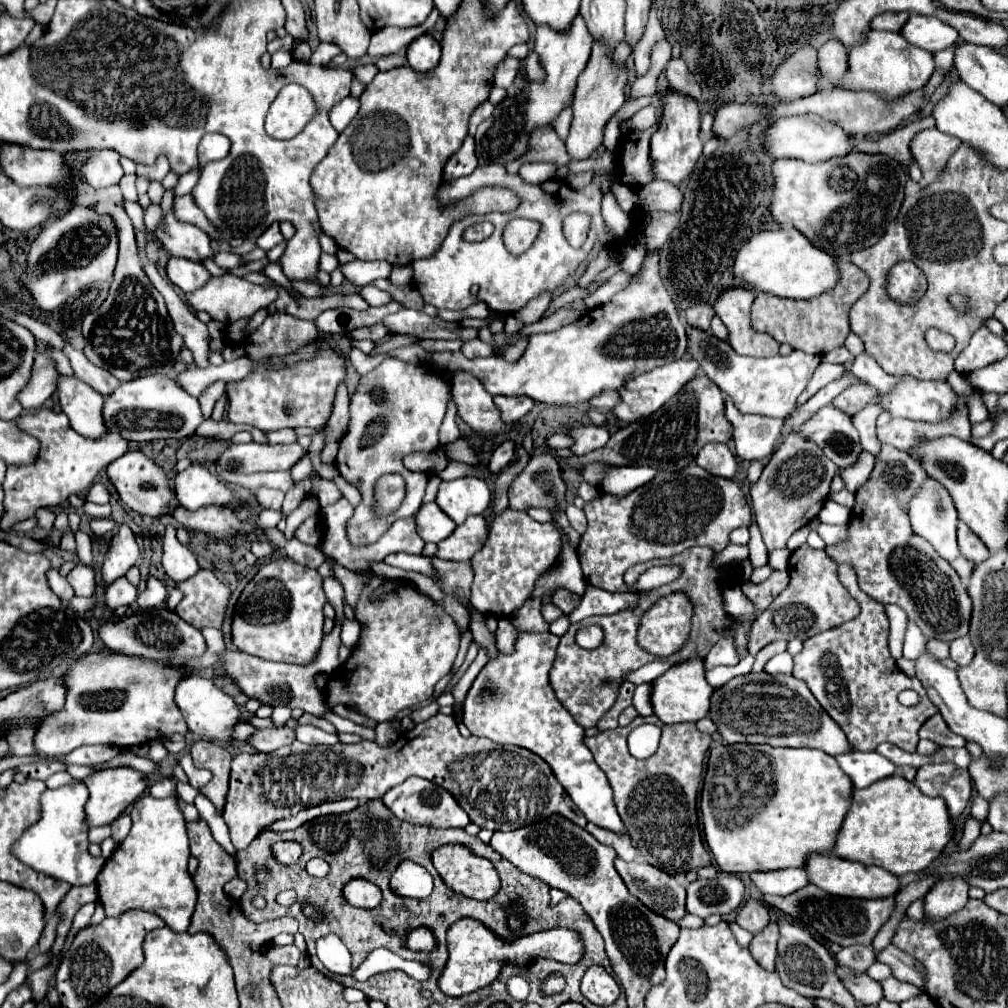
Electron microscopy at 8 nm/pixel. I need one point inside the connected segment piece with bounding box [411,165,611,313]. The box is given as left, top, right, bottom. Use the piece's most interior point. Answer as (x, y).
(443, 280)

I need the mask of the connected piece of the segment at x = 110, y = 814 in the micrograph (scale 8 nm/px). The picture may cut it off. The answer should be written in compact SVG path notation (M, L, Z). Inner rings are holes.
M109 767L85 779L91 793L85 813L89 827L109 825L147 789L147 775L133 767Z

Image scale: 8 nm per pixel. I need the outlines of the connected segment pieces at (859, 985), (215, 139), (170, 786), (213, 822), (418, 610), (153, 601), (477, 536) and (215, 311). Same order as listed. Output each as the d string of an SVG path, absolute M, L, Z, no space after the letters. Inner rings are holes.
M837 967L837 975L843 981L845 989L849 989L849 993L863 1005L877 1005L883 999L883 987L879 983L875 983L871 977L867 975L851 975L847 969Z
M205 135L199 143L199 165L207 165L209 161L219 161L229 153L229 139L223 135Z
M164 778L163 780L154 783L149 788L149 794L153 797L157 797L160 799L173 797L175 794L175 791L176 791L176 786L171 780L167 778Z
M199 793L199 795L195 797L195 807L197 807L201 819L207 821L207 825L209 825L209 829L211 829L215 841L217 841L229 855L235 855L235 847L233 847L231 841L229 841L227 825L225 825L225 821L223 821L221 813L217 811L217 807L215 807L203 793Z
M375 575L363 591L355 615L367 627L349 661L329 677L325 689L327 707L335 703L353 705L377 723L389 721L399 711L427 701L437 681L449 675L459 651L455 621L421 591L399 589L399 593L387 595L385 601L371 603L369 593L381 581L383 577Z
M149 577L147 581L147 589L143 593L137 595L137 603L139 607L155 607L155 605L161 605L167 597L167 589L161 581L157 581L155 577Z
M483 515L467 517L465 523L457 525L453 535L437 543L437 559L443 561L469 561L485 543L487 527Z
M232 274L219 277L212 276L211 281L189 293L187 295L187 303L191 307L195 307L195 311L205 311L211 315L211 319L219 319L221 323L229 323L229 321L237 321L241 317L251 317L255 315L255 311L259 311L261 307L269 307L273 301L277 299L277 291L271 287L261 287L261 285L253 285L253 283Z

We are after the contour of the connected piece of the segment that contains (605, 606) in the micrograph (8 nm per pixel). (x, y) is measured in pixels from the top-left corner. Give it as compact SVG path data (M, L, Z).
M587 585L581 605L569 615L569 623L575 625L575 623L579 623L579 621L583 621L587 617L599 615L599 613L601 615L617 613L619 609L631 607L635 603L637 603L635 595L631 595L631 593L609 593L609 591Z

